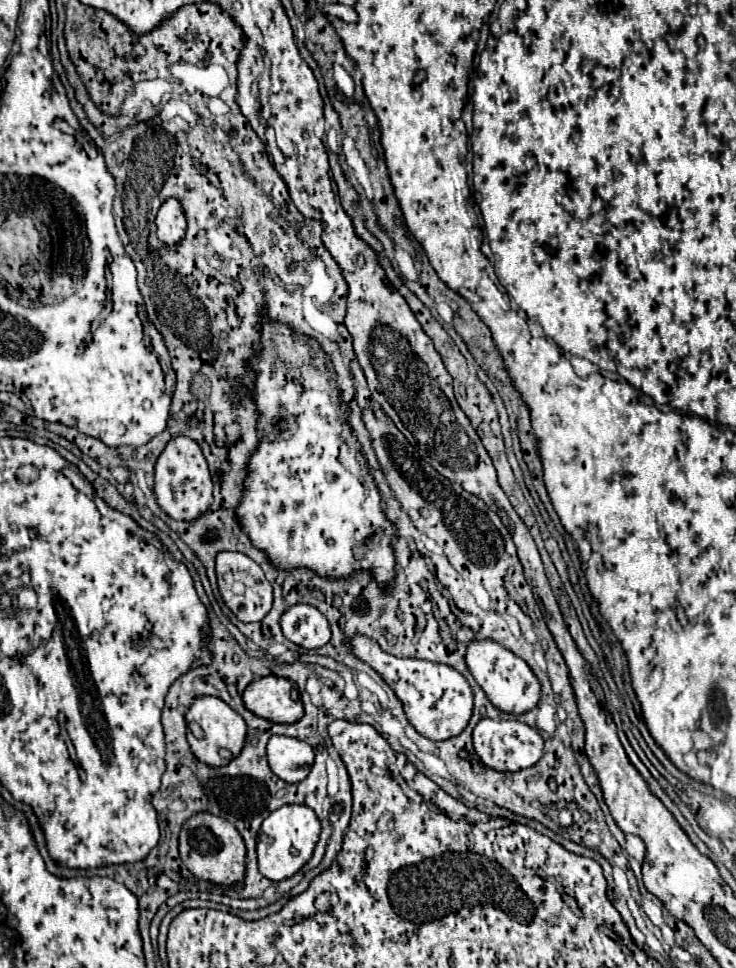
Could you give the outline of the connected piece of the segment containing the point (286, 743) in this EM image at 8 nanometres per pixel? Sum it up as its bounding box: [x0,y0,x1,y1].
[268,735,314,783]

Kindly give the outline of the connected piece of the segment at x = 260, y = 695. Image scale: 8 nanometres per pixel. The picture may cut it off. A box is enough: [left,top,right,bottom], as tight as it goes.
[244,675,304,723]

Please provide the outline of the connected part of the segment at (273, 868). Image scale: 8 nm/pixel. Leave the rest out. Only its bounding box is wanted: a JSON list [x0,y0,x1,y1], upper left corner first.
[256,805,322,883]

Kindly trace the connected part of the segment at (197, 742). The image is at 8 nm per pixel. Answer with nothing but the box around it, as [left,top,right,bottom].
[186,697,246,767]

